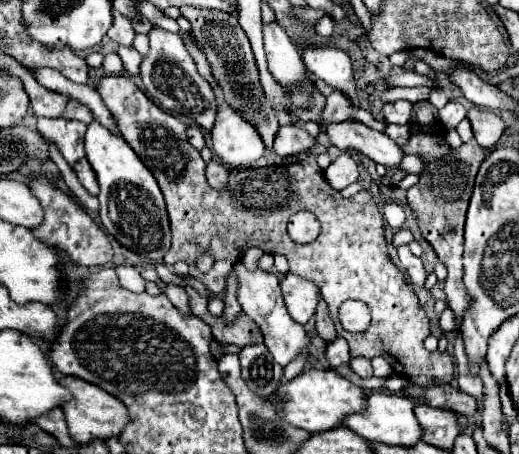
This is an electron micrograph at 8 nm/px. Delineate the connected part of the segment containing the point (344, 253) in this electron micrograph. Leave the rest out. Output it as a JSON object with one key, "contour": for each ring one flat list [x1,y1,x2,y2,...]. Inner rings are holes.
{"contour":[[104,76,104,78,98,82,96,90,98,90,98,94,102,96,104,104,110,108,110,112,114,114,114,118,116,118,120,124,128,124,128,134,122,134,124,140,126,140,128,146,138,154,138,158,148,166,148,170,154,174,154,178,158,180,158,184,160,184,160,188,162,188,162,194,164,194,164,198,166,198,166,208,168,208,170,224,172,224,172,246,170,246,170,250,168,250,166,256,164,256,164,262,166,262,166,264,174,264,174,262,178,262,178,260,184,260,184,262,190,266,190,276,192,276,192,278,200,280,212,294,222,294,224,288,226,288,226,284,224,284,224,282,226,282,226,274,232,270,232,266,234,266,238,260,242,260,242,254,244,254,250,246,256,246,256,248,260,248,260,250,264,250,264,252,268,252,268,254,282,254,282,256,286,256,292,274,298,274,298,276,302,276,302,278,308,278,308,280,316,282,316,284,322,288,322,298,324,298,326,304,328,304,330,316,332,316,332,320,334,320,334,324,336,324,336,332,338,332,340,338,344,338,344,340,348,342,348,346,350,346,350,356,352,356,352,358,354,358,354,356,362,356,362,358,372,360,374,356,382,356,382,358,394,362,394,372,396,372,398,376,404,376,404,378,418,378,418,380,414,380,418,386,430,386,430,384,434,384,436,380,448,384,448,382,452,380,454,364,452,364,450,354,438,350,429,352,424,348,424,340,426,340,426,336,430,334,430,322,428,322,428,318,426,318,426,314,424,314,424,310,422,310,422,306,420,306,420,302,418,302,418,298,416,298,416,294,414,294,414,290,412,290,412,284,406,282,406,276,398,270,398,266,394,266,394,262,392,262,390,256,388,256,388,248,386,248,386,240,384,240,384,222,382,222,378,204,376,204,376,200,374,200,374,196,372,196,370,192,364,192,364,190,362,190,362,192,358,192,358,194,352,196,352,198,344,198,340,192,336,192,336,190,332,190,332,186,328,186,328,182,326,182,326,178,324,178,324,172,322,172,322,168,320,168,318,162,316,162,316,156,306,156,304,160,298,160,298,162,284,162,284,164,266,166,266,168,230,170,230,190,224,190,224,192,222,192,222,190,214,190,214,188,206,182,206,174,204,174,206,164,204,164,204,160,200,158,200,152,198,152,196,148,190,146,190,142,188,142,188,138,186,138,186,126,184,126,178,118,174,118,174,116,170,116,168,112,160,110,152,100,148,100,148,96,146,96,130,78,124,78,124,76],[298,210,310,210,310,212,320,220,322,232,320,232,320,236,316,238,316,242,310,242,310,244,296,244,296,242,290,240,290,236,288,236,288,232,286,232,286,224,288,224,288,218,290,218,294,212,298,212],[206,252,212,254,212,256,216,256,216,264,212,266,210,274,202,274,202,272,196,268,196,258,198,258,200,254,206,254],[344,300,362,300,362,302,370,308,372,322,370,322,370,328,368,328,366,332,350,334,350,332,346,332,346,330,342,328,342,324,338,322,338,308,340,308,340,304,342,304]]}

